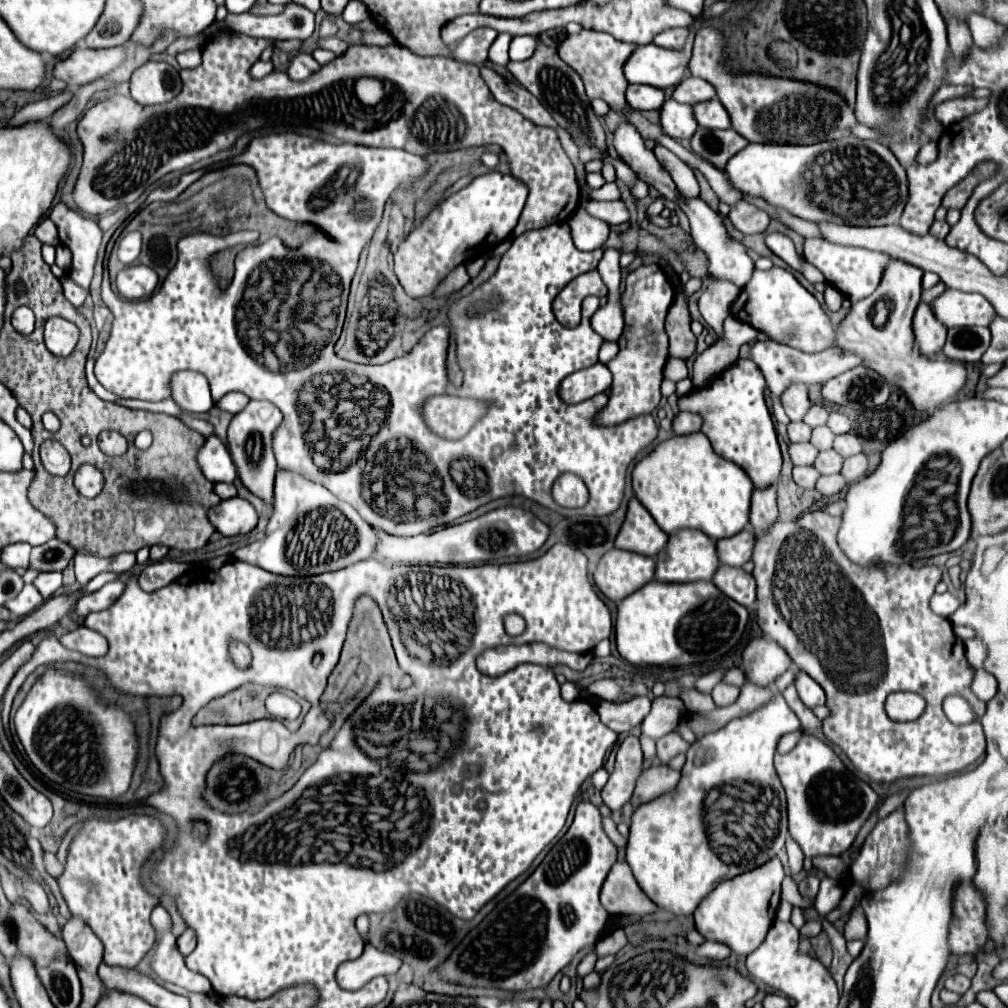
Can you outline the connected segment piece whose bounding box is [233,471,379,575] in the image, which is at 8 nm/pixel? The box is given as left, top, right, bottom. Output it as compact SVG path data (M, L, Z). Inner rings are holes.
M277 471L277 477L275 477L275 499L273 499L273 515L269 519L269 525L267 525L267 533L261 541L255 541L255 543L249 543L241 549L237 549L233 553L235 559L239 561L247 561L251 565L257 565L261 569L267 569L271 573L277 573L277 575L295 575L295 571L291 571L293 567L289 565L287 561L287 535L289 531L293 531L301 519L305 519L309 513L319 513L319 531L323 531L321 539L323 539L323 551L321 553L321 571L337 571L337 569L343 569L343 567L349 567L357 561L363 561L363 559L369 559L375 551L375 543L379 541L377 539L377 533L371 529L369 523L365 523L359 513L349 505L349 503L343 503L341 499L337 499L329 489L325 489L323 485L317 485L309 479L303 479L301 475L297 473L291 473L291 471Z

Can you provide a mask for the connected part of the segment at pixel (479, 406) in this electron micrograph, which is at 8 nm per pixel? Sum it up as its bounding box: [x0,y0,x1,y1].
[423,395,483,439]

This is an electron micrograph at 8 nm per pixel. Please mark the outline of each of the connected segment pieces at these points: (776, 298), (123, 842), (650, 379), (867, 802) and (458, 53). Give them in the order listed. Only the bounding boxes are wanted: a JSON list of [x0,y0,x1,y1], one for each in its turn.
[[731,267,835,353],[57,815,165,967],[599,265,675,425],[775,735,879,859],[447,27,497,63]]

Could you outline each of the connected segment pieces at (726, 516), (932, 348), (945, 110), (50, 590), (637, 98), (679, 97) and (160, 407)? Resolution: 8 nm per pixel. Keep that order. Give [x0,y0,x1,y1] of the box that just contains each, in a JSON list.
[[633,433,753,541],[913,303,947,357],[935,99,987,125],[33,571,63,599],[627,85,665,109],[673,77,717,105],[119,399,183,417]]

